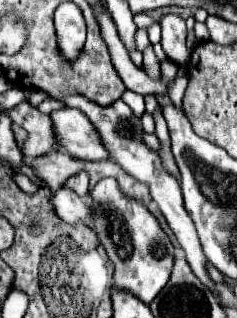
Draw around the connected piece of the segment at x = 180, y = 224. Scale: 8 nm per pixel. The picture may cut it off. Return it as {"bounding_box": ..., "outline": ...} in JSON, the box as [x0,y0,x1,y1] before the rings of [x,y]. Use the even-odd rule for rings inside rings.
{"bounding_box":[64,95,218,297],"outline":[[[72,95],[72,97],[64,99],[64,103],[66,103],[68,107],[78,107],[80,111],[84,111],[84,113],[88,115],[88,119],[90,119],[90,121],[94,123],[94,127],[98,129],[100,137],[104,137],[104,145],[108,147],[112,161],[120,163],[120,167],[124,167],[124,171],[128,171],[132,177],[142,179],[142,183],[148,183],[150,195],[152,195],[152,199],[158,203],[158,209],[162,211],[162,215],[164,215],[164,219],[166,219],[168,227],[172,229],[172,233],[176,235],[180,247],[184,249],[186,261],[188,261],[188,265],[192,267],[194,275],[218,297],[218,291],[216,291],[216,287],[214,287],[214,283],[212,283],[212,279],[210,279],[210,275],[208,275],[208,271],[206,271],[206,263],[208,263],[208,261],[206,261],[206,255],[204,255],[204,251],[202,251],[202,245],[200,245],[196,227],[194,227],[190,215],[188,215],[186,209],[184,209],[180,183],[178,183],[172,175],[168,175],[168,173],[164,171],[158,153],[152,151],[152,149],[142,141],[142,123],[140,123],[140,119],[130,111],[130,107],[128,107],[122,99],[118,99],[118,101],[116,101],[114,105],[110,105],[110,107],[98,107],[96,103],[92,103],[90,99],[84,99],[82,95]]]}

